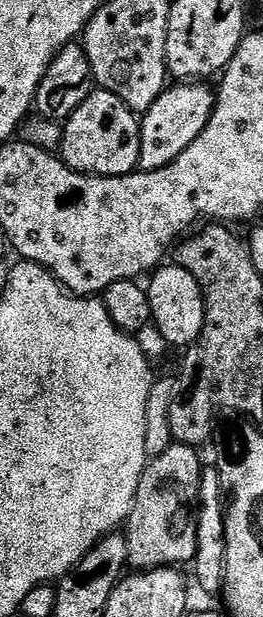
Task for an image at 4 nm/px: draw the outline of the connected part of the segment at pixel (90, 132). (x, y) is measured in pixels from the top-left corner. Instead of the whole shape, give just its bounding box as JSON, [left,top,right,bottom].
[61,89,141,177]

